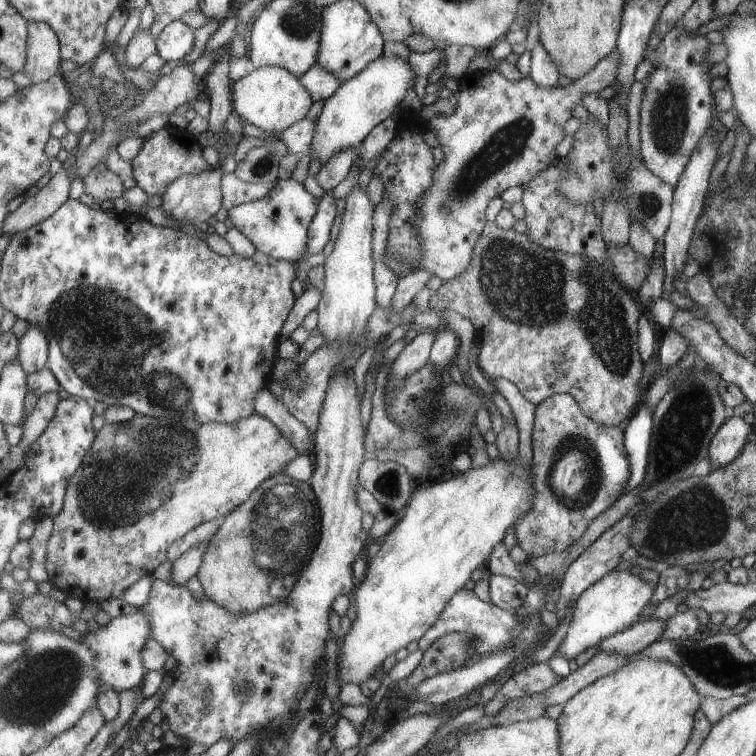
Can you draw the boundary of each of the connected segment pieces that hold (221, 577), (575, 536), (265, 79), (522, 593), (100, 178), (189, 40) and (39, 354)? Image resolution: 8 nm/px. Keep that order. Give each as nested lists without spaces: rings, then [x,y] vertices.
[[[278,473],[225,517],[197,572],[206,598],[232,614],[250,614],[291,595],[322,536],[322,508],[309,482]]]
[[[564,393],[549,396],[537,404],[530,423],[534,426],[531,435],[534,502],[532,508],[514,524],[517,544],[529,558],[562,552],[580,540],[590,523],[625,493],[624,484],[630,476],[624,426],[600,426],[584,414],[573,396]]]
[[[274,65],[255,68],[250,74],[234,82],[231,101],[236,116],[270,135],[280,135],[295,122],[302,120],[313,103],[308,89],[300,84],[300,77]]]
[[[491,575],[489,578],[490,600],[502,610],[516,610],[526,600],[529,588],[522,582],[504,575]]]
[[[95,168],[85,177],[85,181],[88,185],[87,194],[99,204],[106,200],[116,200],[125,191],[120,174],[114,174],[108,168],[106,170]]]
[[[178,19],[162,29],[155,38],[156,54],[165,63],[176,62],[189,54],[196,40],[195,29]]]
[[[31,324],[21,339],[20,358],[29,373],[40,372],[48,367],[50,358],[50,337],[42,326]]]

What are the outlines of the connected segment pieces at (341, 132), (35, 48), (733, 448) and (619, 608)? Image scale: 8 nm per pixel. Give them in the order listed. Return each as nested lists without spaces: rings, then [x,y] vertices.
[[[389,54],[372,60],[359,75],[343,82],[342,86],[324,101],[324,107],[316,120],[312,144],[310,144],[311,160],[318,159],[320,164],[326,164],[338,152],[346,148],[355,148],[383,120],[393,115],[393,112],[406,98],[408,90],[414,87],[415,73],[408,60]]]
[[[29,20],[29,24],[29,58],[23,72],[30,76],[33,84],[38,84],[62,74],[63,44],[48,22]]]
[[[730,416],[718,434],[711,440],[710,455],[708,456],[711,470],[718,470],[730,464],[742,450],[748,440],[748,434],[752,432],[752,426],[744,420],[744,417]]]
[[[630,568],[623,571],[610,571],[602,579],[592,584],[579,597],[575,604],[570,626],[564,640],[557,649],[567,660],[575,659],[578,654],[593,646],[598,646],[604,638],[626,631],[636,624],[640,612],[649,604],[654,596],[656,585],[641,579],[630,572]]]

